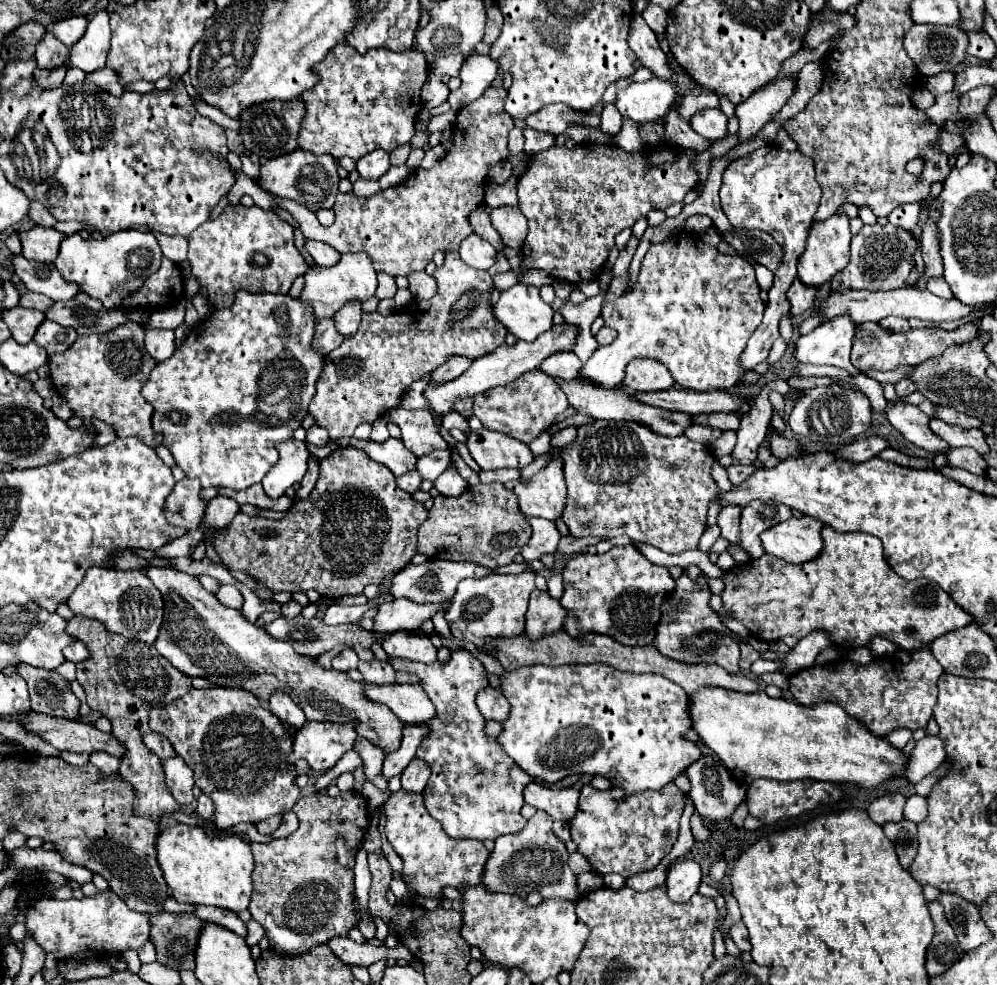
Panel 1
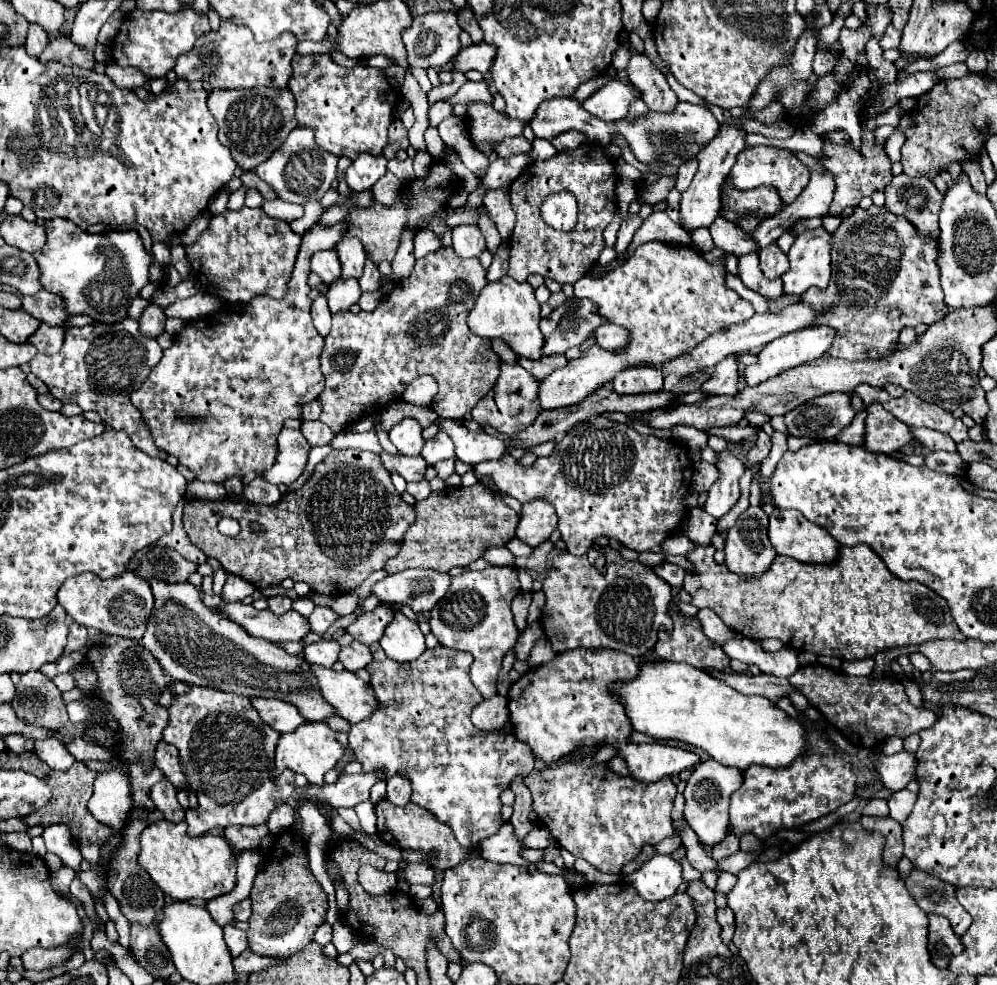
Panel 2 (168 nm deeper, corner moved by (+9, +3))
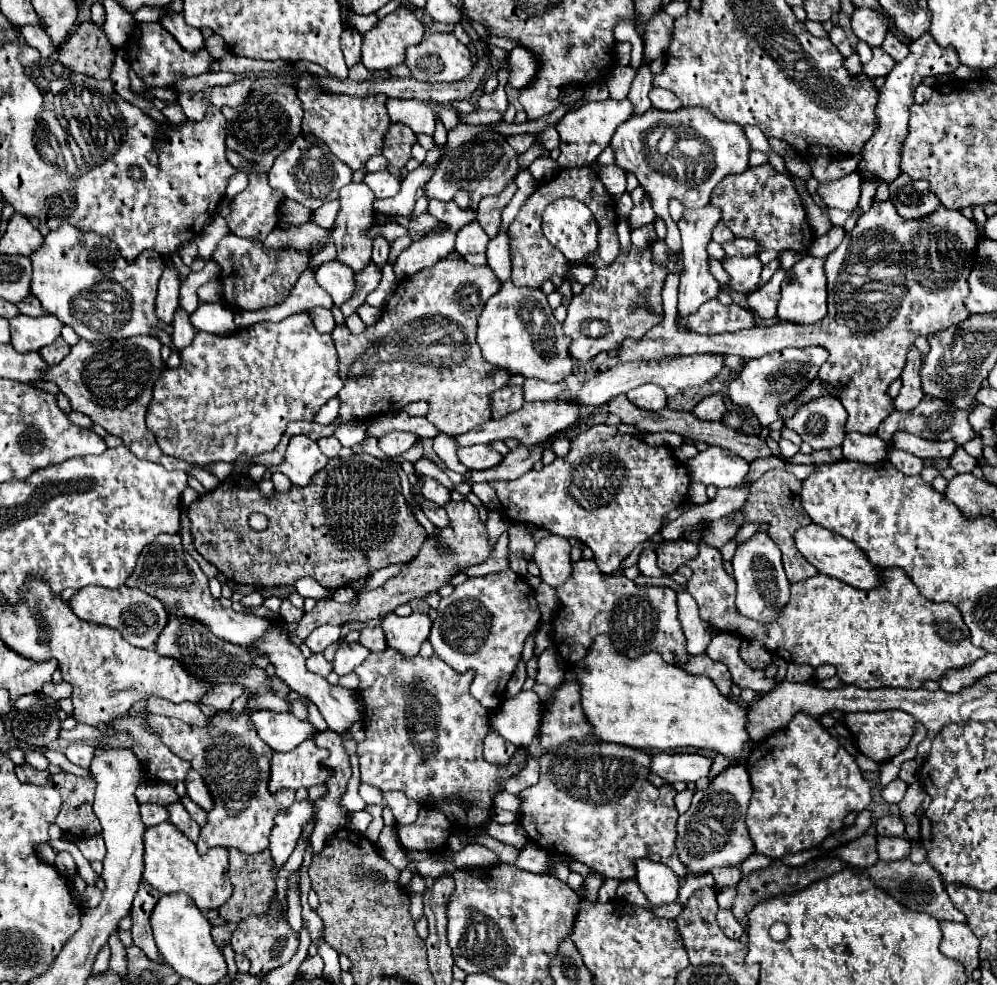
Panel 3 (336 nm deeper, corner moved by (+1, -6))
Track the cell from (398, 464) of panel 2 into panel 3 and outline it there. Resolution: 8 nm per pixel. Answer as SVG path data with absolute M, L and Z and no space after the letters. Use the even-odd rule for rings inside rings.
M423 477L423 495L425 495L425 499L437 503L439 507L445 507L451 501L449 491L431 477Z

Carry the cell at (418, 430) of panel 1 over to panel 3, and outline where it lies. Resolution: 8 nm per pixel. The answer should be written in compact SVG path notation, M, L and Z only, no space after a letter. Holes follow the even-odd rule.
M391 431L383 437L379 437L379 447L383 449L385 455L389 457L399 457L401 453L405 453L409 447L413 447L413 443L417 441L419 437L413 435L413 433L405 433L405 431Z

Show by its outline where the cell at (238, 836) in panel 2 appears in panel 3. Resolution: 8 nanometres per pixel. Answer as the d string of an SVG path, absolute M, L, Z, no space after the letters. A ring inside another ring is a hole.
M231 849L229 851L229 881L233 885L231 899L219 909L219 917L227 923L221 927L213 927L211 935L219 949L223 949L227 943L231 943L231 933L237 929L237 925L249 917L249 915L265 915L271 909L273 897L275 897L275 867L269 851L261 851L259 855L243 855L241 851Z

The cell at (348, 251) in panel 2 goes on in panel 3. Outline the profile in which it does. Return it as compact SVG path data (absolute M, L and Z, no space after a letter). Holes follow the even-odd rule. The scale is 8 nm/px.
M349 183L339 191L339 215L333 223L333 241L337 259L349 267L355 267L357 271L371 261L373 239L367 235L367 231L373 225L373 201L375 195L365 183Z

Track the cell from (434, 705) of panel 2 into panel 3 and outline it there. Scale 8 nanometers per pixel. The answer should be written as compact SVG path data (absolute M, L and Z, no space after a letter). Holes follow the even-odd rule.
M387 647L379 655L371 653L355 673L359 677L357 693L363 701L363 725L367 733L367 739L357 745L361 781L381 791L403 791L417 803L433 803L463 829L485 829L485 823L491 819L493 797L501 791L497 779L507 779L523 767L523 749L515 751L507 767L493 767L483 759L483 727L487 727L489 711L469 693L471 671L457 673L437 655L429 659L421 655L403 659L399 651Z

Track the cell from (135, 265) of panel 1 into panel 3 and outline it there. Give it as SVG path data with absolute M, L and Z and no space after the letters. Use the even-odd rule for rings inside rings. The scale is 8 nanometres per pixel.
M61 225L57 231L45 235L43 245L39 245L31 253L33 277L31 277L31 293L39 299L41 307L55 315L61 323L69 325L81 339L85 341L107 341L107 339L127 339L133 335L151 335L151 329L163 329L165 333L173 333L173 327L159 321L155 315L155 297L157 283L163 273L163 257L155 251L143 251L135 263L127 263L115 243L95 235L91 231L79 231L73 225Z

